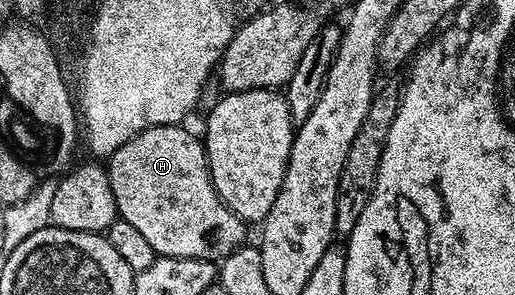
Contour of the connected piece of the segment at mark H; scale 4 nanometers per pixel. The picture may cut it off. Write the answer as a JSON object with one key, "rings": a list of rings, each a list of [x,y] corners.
{"rings":[[[180,124],[154,126],[142,130],[130,142],[118,146],[114,154],[107,157],[106,167],[110,186],[114,190],[114,202],[119,219],[130,222],[154,246],[157,257],[175,256],[178,259],[202,259],[219,262],[234,249],[245,243],[245,221],[235,216],[220,201],[220,195],[212,185],[208,169],[208,156],[204,152],[204,141],[199,135],[187,132]]]}

